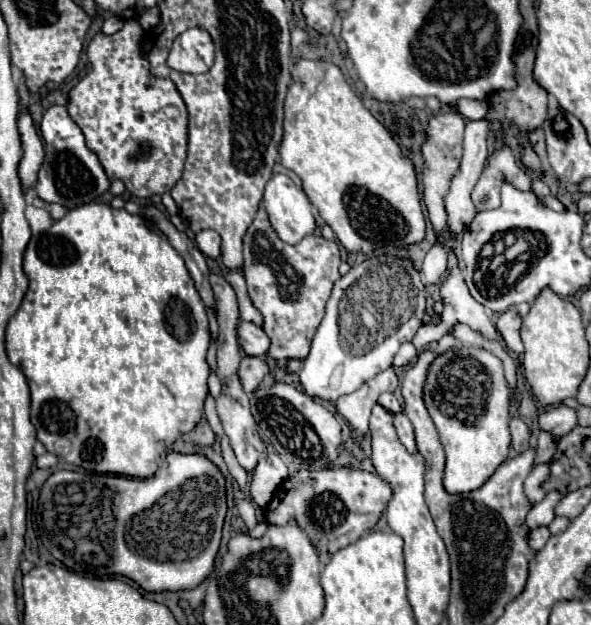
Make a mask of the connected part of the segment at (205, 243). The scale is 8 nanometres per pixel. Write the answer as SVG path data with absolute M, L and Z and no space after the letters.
M201 230L195 236L195 242L197 248L209 258L217 258L221 254L221 236L215 230Z

